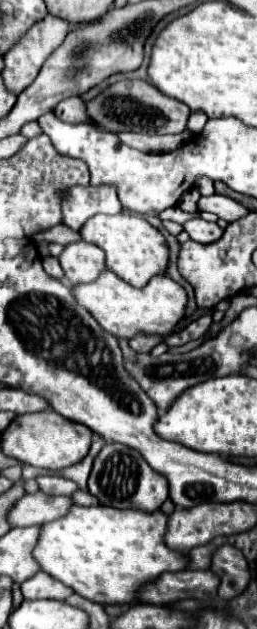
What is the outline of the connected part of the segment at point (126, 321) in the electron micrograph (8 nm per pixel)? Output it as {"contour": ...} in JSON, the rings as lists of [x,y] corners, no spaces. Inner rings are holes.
{"contour":[[[105,270],[95,282],[73,286],[71,292],[77,298],[77,302],[93,314],[93,318],[101,324],[101,328],[125,340],[131,340],[137,334],[167,336],[185,318],[187,308],[185,288],[175,280],[171,280],[167,274],[151,278],[151,282],[145,288],[135,288],[125,280],[121,280],[119,276],[115,276],[111,270]]]}

